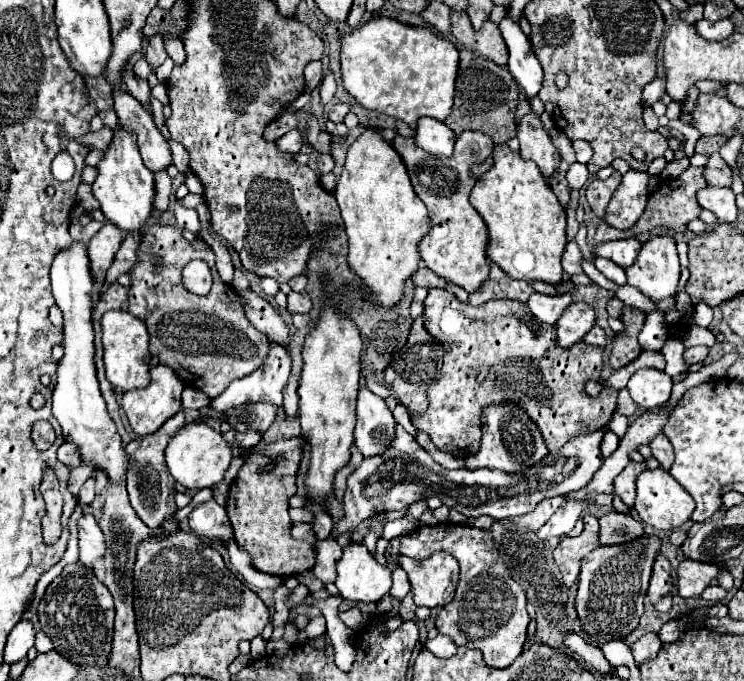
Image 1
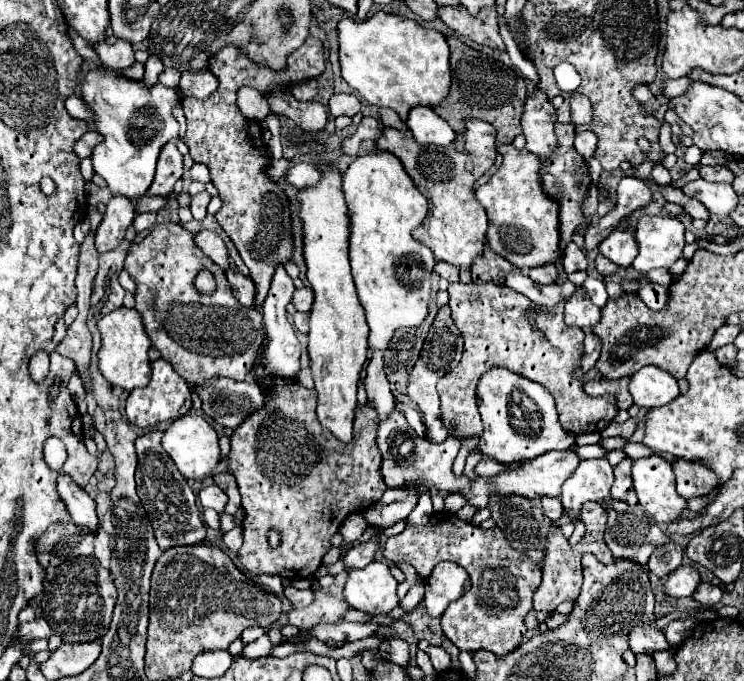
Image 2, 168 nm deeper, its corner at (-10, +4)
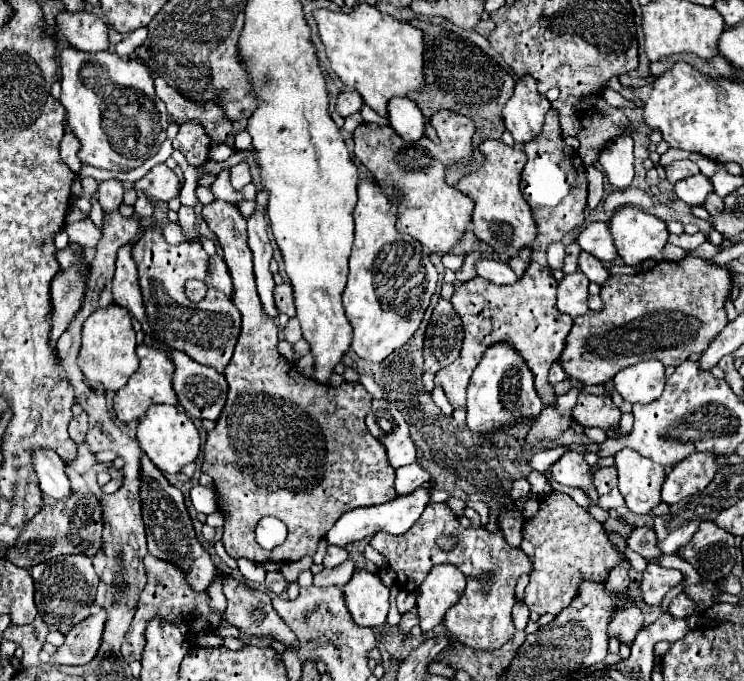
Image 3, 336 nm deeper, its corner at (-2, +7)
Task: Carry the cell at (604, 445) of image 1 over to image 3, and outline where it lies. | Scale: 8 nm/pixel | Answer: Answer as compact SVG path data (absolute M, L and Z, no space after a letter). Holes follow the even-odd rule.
M556 447L556 449L544 449L544 451L538 451L534 453L530 459L528 459L528 465L540 473L546 473L554 461L558 461L560 455L564 455L566 449L564 447Z

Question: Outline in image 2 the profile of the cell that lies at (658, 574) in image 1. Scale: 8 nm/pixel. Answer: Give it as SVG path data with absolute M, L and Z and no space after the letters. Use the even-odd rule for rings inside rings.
M674 542L658 546L650 560L648 560L648 570L652 574L656 574L660 580L666 580L666 576L670 572L674 572L674 568L678 568L682 564L682 548Z

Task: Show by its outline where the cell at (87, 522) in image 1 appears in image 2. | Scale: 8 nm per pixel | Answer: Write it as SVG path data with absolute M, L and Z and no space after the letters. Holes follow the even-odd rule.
M60 476L58 478L58 494L68 506L68 512L72 516L72 522L86 528L86 532L96 532L98 530L98 512L96 512L96 502L88 496L86 490L78 488L70 476Z

